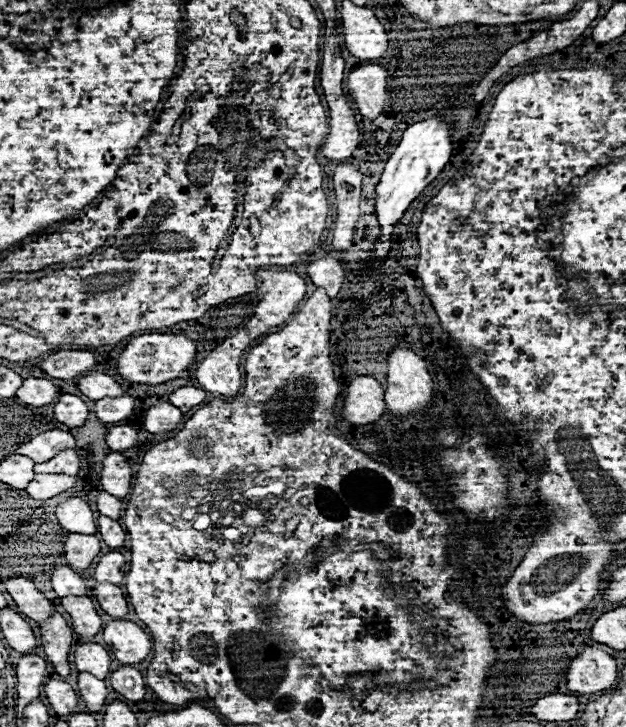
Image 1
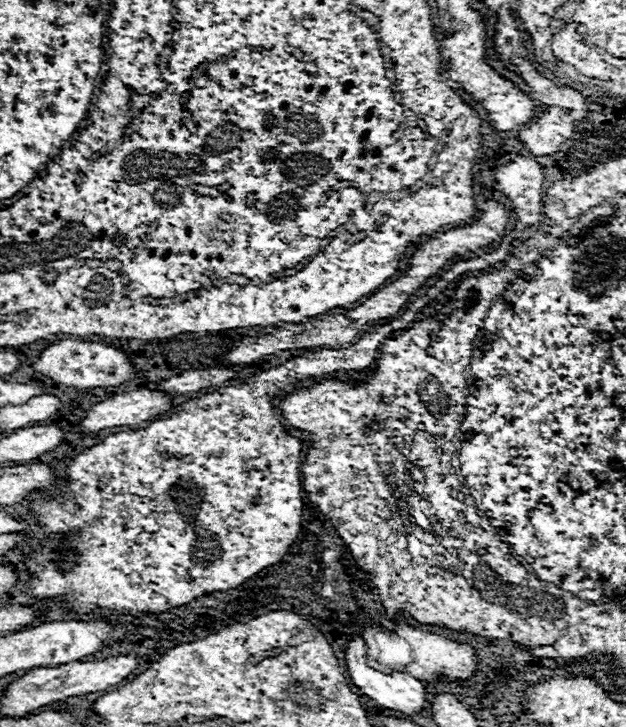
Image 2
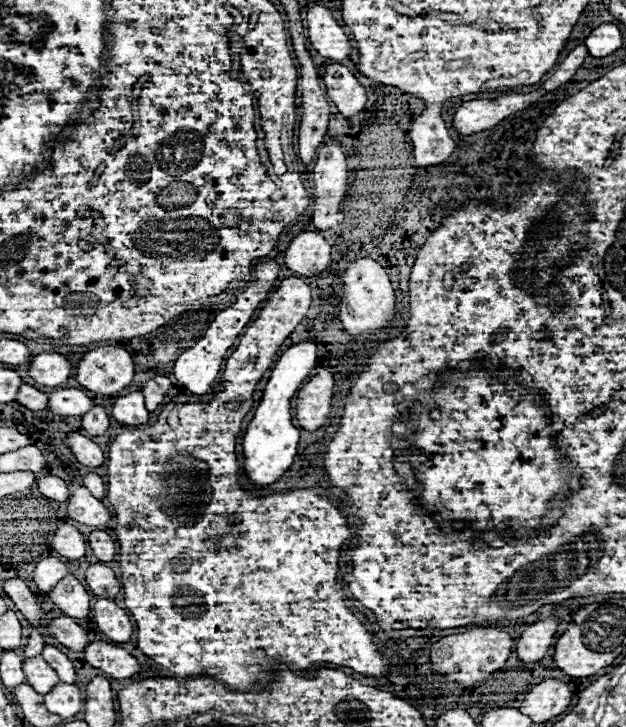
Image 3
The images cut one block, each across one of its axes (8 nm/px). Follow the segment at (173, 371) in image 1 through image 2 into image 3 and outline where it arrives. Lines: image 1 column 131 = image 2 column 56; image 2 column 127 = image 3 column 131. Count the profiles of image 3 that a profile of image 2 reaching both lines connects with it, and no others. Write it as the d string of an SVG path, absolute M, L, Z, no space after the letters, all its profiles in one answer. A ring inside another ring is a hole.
M100 346L84 354L76 380L90 392L112 396L124 390L134 378L132 354L116 346Z

